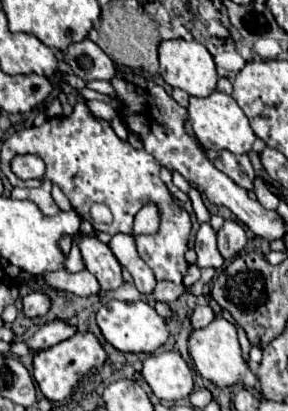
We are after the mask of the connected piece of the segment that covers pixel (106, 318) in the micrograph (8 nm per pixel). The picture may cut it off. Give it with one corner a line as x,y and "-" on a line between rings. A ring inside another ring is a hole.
111,299
107,301
99,311
97,311
97,325
103,333
103,337
119,351
123,353
153,353
155,349
159,349
167,337
169,331
165,327
165,321
161,319
161,315
157,315
157,311
145,303
145,301
117,301

